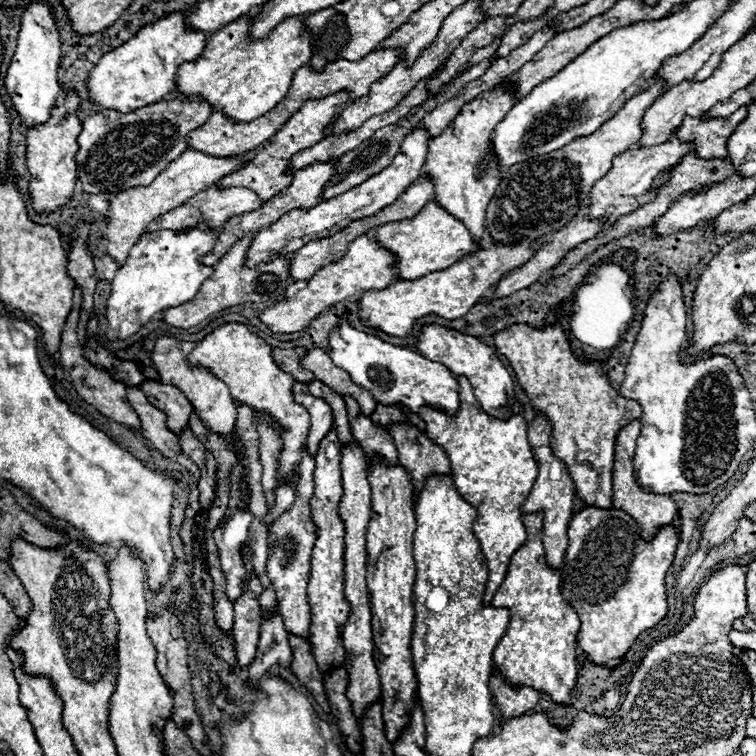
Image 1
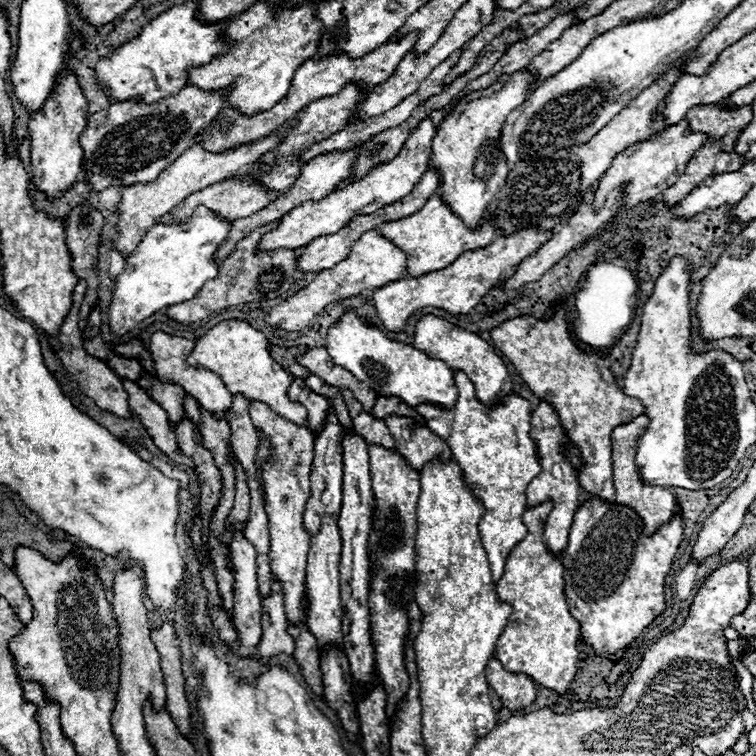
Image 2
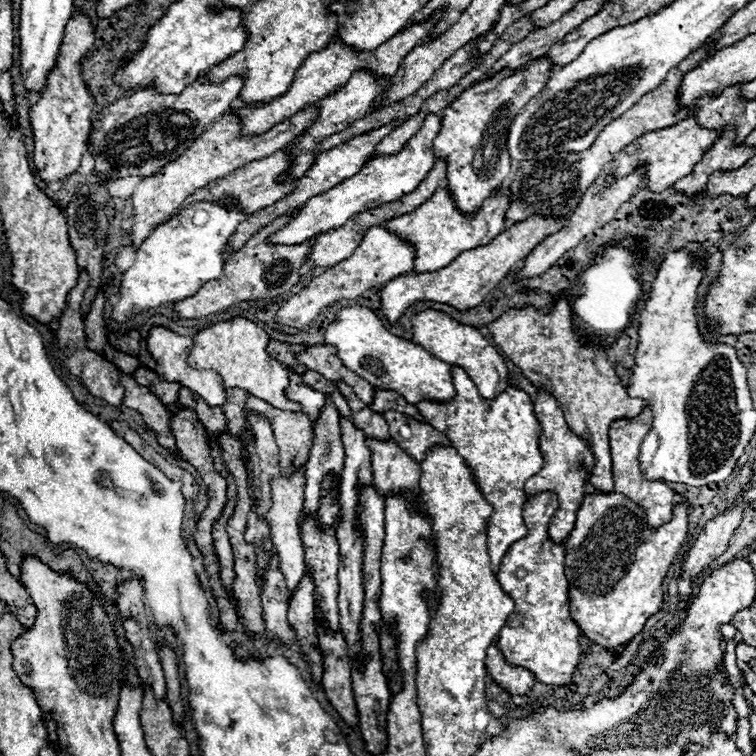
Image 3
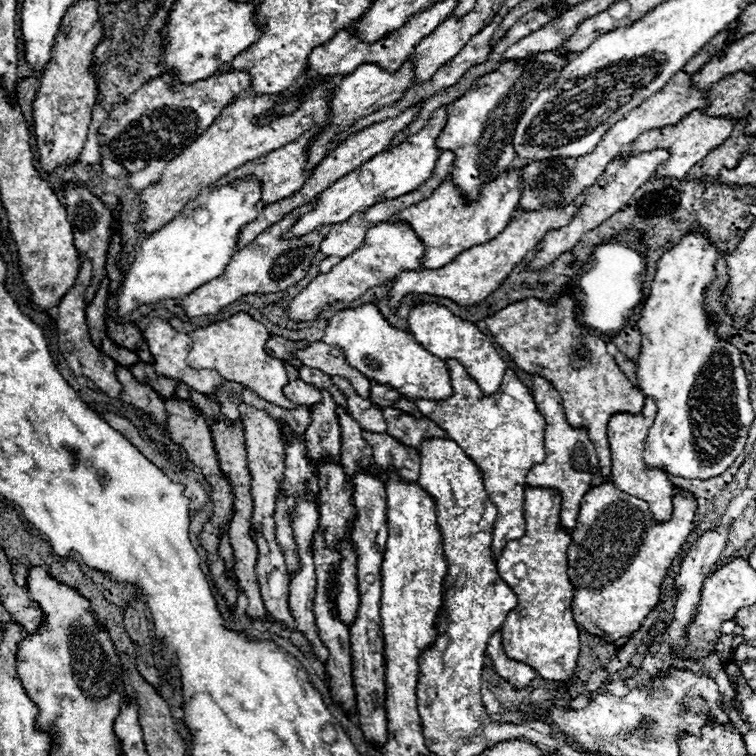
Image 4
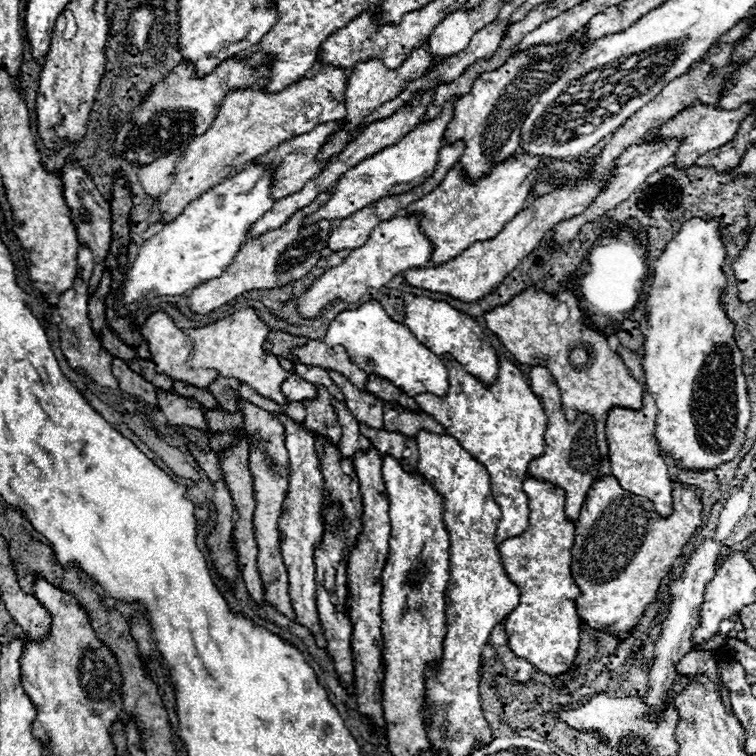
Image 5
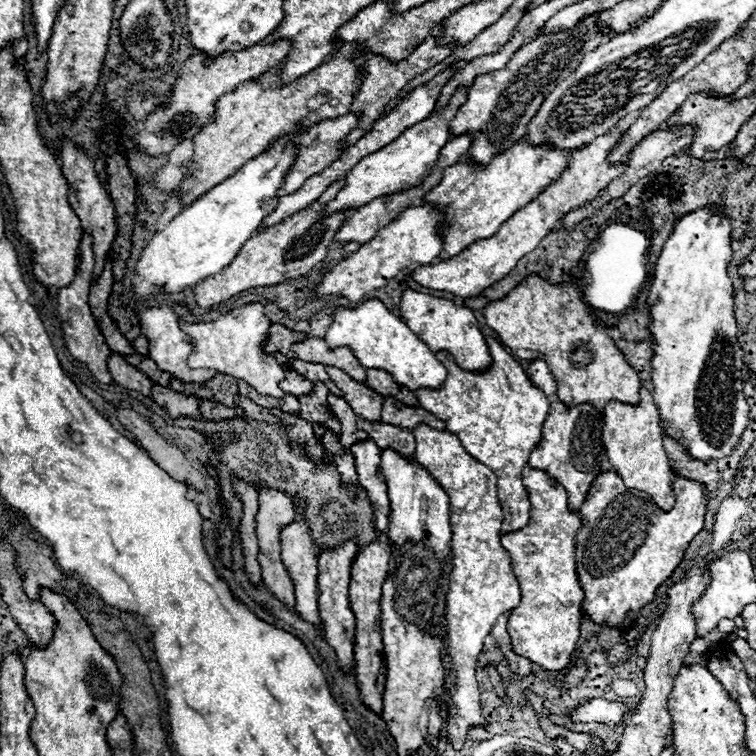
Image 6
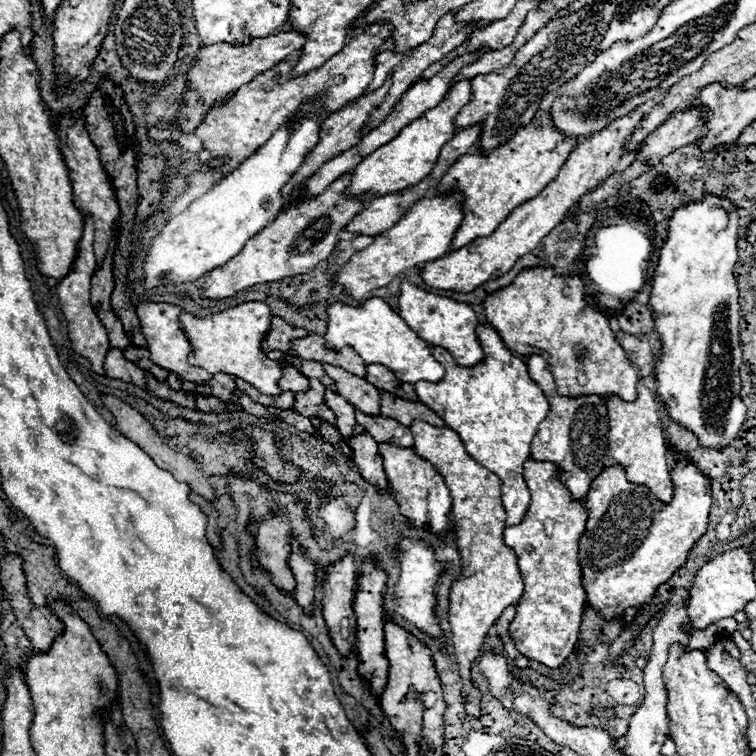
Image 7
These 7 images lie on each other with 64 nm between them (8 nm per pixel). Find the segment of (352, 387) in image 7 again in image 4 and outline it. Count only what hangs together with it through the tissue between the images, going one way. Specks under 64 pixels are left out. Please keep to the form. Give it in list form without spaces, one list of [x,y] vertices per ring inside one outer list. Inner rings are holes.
[[[332,376],[332,382],[342,390],[342,394],[348,400],[348,414],[364,428],[364,430],[374,430],[374,432],[386,432],[386,420],[382,416],[382,410],[370,400],[362,398],[356,394],[356,390],[346,382],[346,378]]]

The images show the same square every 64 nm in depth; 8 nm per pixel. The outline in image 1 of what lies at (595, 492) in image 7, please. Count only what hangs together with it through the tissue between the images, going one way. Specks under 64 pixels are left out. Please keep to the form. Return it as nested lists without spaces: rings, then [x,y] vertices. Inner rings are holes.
[[[586,506],[574,514],[562,564],[562,596],[582,622],[578,644],[594,662],[608,664],[612,658],[622,658],[640,632],[666,616],[664,578],[678,540],[674,524],[660,528],[652,540],[644,540],[638,522],[624,510]]]

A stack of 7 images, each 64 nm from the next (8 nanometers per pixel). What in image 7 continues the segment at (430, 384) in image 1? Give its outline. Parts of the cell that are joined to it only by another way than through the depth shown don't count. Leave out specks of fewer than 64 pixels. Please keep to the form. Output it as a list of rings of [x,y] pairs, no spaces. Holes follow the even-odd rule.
[[[370,298],[360,306],[348,306],[344,302],[334,302],[326,310],[326,342],[330,348],[342,348],[352,346],[358,356],[366,364],[382,364],[402,380],[402,382],[440,382],[444,376],[444,368],[438,360],[434,360],[428,342],[416,336],[414,330],[400,318],[398,312],[394,312],[382,298]]]

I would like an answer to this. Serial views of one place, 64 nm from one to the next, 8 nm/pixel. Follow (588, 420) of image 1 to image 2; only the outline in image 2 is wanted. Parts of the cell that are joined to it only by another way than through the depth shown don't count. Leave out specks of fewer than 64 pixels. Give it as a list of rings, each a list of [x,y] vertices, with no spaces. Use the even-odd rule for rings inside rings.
[[[560,308],[550,320],[538,320],[534,316],[516,316],[506,322],[502,322],[498,328],[490,330],[494,346],[514,364],[516,372],[524,378],[528,388],[542,400],[550,402],[554,410],[562,418],[562,426],[566,428],[566,434],[570,440],[582,450],[584,468],[580,474],[580,486],[590,492],[592,496],[600,496],[604,500],[614,500],[614,484],[612,484],[612,430],[618,424],[626,424],[632,418],[644,414],[644,404],[638,398],[630,398],[622,394],[622,390],[616,386],[614,374],[610,368],[604,366],[604,358],[598,354],[586,354],[582,348],[576,346],[570,330],[566,312]]]

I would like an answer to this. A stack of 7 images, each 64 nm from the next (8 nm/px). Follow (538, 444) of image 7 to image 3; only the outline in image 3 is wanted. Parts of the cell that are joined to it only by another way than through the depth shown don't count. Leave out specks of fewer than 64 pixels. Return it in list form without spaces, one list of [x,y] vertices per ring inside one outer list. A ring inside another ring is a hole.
[[[546,388],[538,390],[538,398],[534,400],[534,410],[536,410],[536,418],[542,424],[542,454],[544,454],[544,466],[540,468],[540,472],[536,472],[534,476],[530,476],[526,480],[526,494],[532,496],[536,492],[546,492],[546,490],[554,490],[558,494],[560,500],[560,508],[558,514],[554,514],[552,524],[548,528],[550,538],[554,538],[556,542],[562,542],[570,536],[570,532],[574,530],[574,522],[576,522],[576,512],[582,504],[582,498],[586,494],[586,478],[594,468],[594,454],[588,446],[586,440],[582,440],[580,436],[576,436],[574,432],[570,432],[566,420],[564,420],[564,412],[558,404],[558,400],[552,396],[552,392],[548,392]]]

